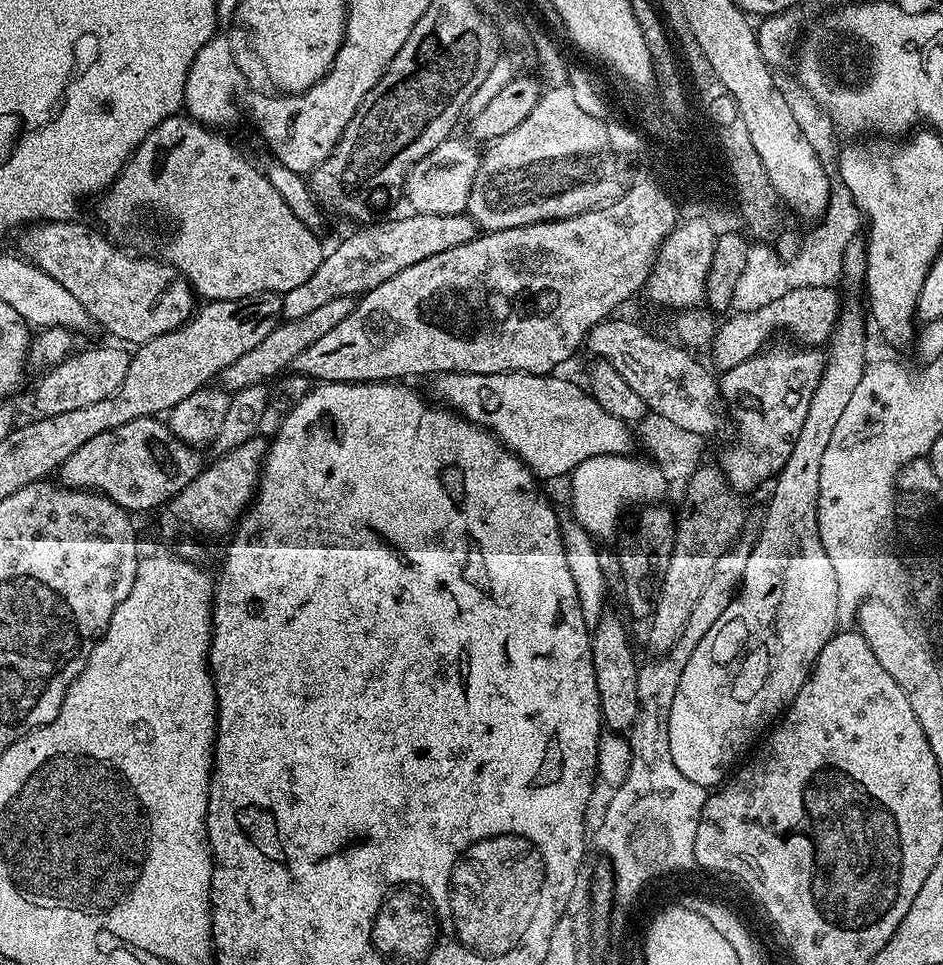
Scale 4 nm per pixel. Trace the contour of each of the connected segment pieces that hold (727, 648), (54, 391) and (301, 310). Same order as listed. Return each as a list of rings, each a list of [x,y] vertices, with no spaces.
[[[845,307],[840,313],[840,319],[836,321],[836,329],[832,332],[832,338],[826,345],[824,373],[818,384],[818,390],[814,392],[814,398],[810,402],[810,414],[806,414],[806,422],[802,424],[798,438],[792,443],[792,453],[789,454],[788,460],[771,485],[771,487],[773,486],[772,501],[768,504],[768,514],[764,518],[764,525],[760,528],[760,537],[754,540],[752,544],[752,553],[746,562],[744,579],[740,582],[738,594],[732,597],[730,606],[726,606],[726,610],[722,610],[722,618],[718,618],[718,622],[714,622],[714,626],[710,626],[710,630],[706,630],[702,642],[698,642],[698,646],[694,646],[694,654],[690,654],[690,662],[686,662],[686,670],[682,670],[682,678],[678,682],[678,694],[674,694],[674,706],[670,706],[670,756],[674,758],[674,766],[678,766],[678,770],[682,770],[682,774],[686,774],[686,778],[690,778],[690,782],[698,782],[698,786],[702,786],[706,790],[715,789],[737,767],[736,759],[756,739],[759,741],[765,730],[771,729],[783,717],[788,707],[794,702],[798,690],[802,690],[802,686],[808,681],[812,667],[816,665],[818,654],[822,654],[822,646],[826,646],[826,642],[830,642],[830,638],[835,636],[838,631],[837,575],[834,574],[829,555],[826,554],[826,546],[822,546],[816,507],[820,493],[822,454],[826,454],[826,446],[830,446],[834,426],[838,426],[838,418],[842,418],[842,413],[845,412],[850,397],[854,395],[854,389],[858,386],[858,382],[865,380],[866,359],[864,360],[864,355],[868,352],[868,336],[864,333],[866,316],[863,311],[861,312],[856,308]]]
[[[90,348],[86,352],[75,351],[61,364],[51,365],[48,372],[36,384],[36,393],[32,404],[36,407],[35,415],[47,418],[54,414],[70,414],[70,410],[82,410],[110,398],[126,378],[126,370],[132,361],[131,355],[120,348]]]
[[[466,214],[459,216],[407,215],[402,217],[401,220],[381,219],[379,222],[369,223],[367,226],[361,227],[364,228],[361,232],[346,237],[333,252],[331,249],[317,263],[314,274],[310,274],[310,278],[306,278],[306,282],[302,282],[302,286],[294,286],[294,290],[283,293],[280,302],[283,319],[297,320],[303,318],[305,314],[312,313],[318,306],[323,306],[326,302],[333,301],[334,298],[346,298],[347,296],[359,298],[364,293],[374,290],[374,286],[382,286],[382,282],[394,278],[394,274],[402,274],[402,270],[406,270],[406,266],[414,266],[414,262],[422,262],[434,254],[442,254],[442,250],[450,250],[459,244],[466,244],[477,239],[478,236],[476,224]]]

